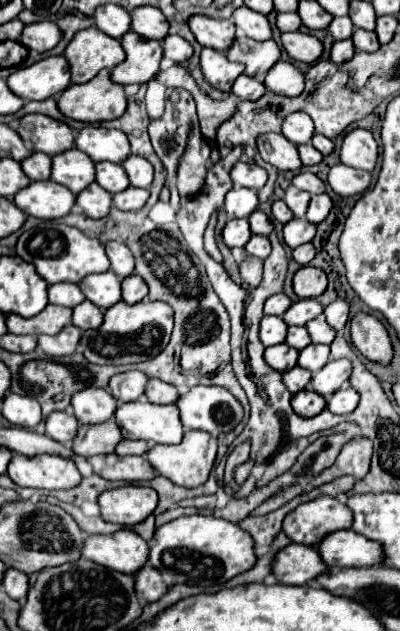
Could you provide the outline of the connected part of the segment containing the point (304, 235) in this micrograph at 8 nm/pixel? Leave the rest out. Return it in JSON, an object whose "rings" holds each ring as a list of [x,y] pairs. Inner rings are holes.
{"rings":[[[293,218],[285,224],[283,228],[283,238],[285,238],[285,244],[289,248],[297,248],[305,242],[311,242],[315,238],[315,232],[317,232],[317,226],[311,224],[309,220],[305,218]]]}

